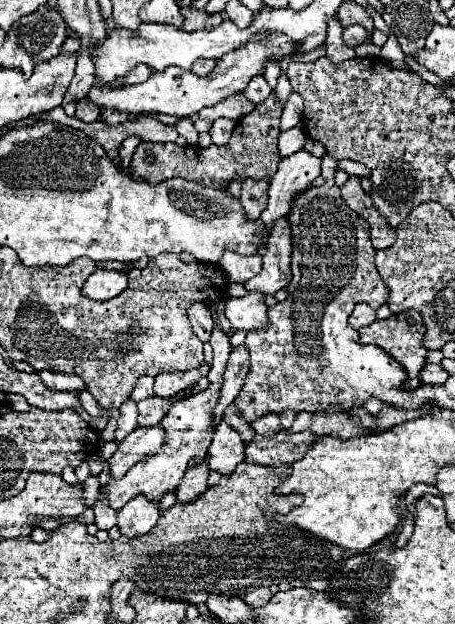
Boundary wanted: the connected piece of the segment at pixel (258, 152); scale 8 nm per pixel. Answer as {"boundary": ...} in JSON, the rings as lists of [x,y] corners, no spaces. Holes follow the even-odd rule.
{"boundary":[[[272,91],[266,101],[256,105],[256,109],[252,113],[238,119],[230,141],[222,147],[218,147],[218,145],[178,147],[176,143],[162,145],[162,143],[142,141],[132,155],[130,175],[150,181],[150,183],[160,183],[160,181],[166,181],[168,177],[182,177],[182,179],[190,179],[198,185],[212,187],[212,189],[228,189],[228,185],[234,177],[242,177],[242,179],[272,177],[282,159],[278,153],[280,115],[282,115],[282,103],[278,101],[276,93]],[[148,155],[152,155],[154,161],[148,161]]]}

